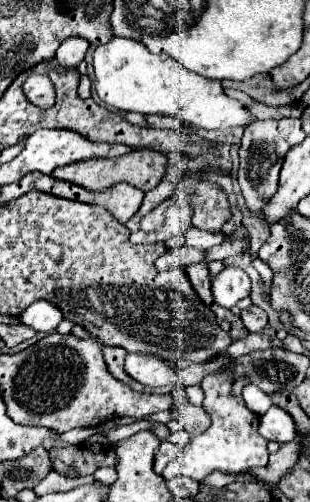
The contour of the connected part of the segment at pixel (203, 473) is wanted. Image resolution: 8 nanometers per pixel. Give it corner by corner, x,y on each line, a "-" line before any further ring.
248,334
244,340
236,340
230,344
230,348
224,352
224,356
230,360
230,364
226,368
222,368
222,372
212,372
210,376
206,376
200,384
200,388
204,390
204,402
202,408
206,410
208,418
210,418
210,426
206,432
198,434
198,436
190,436
190,442
180,450
180,454
164,468
162,476
168,478
176,478
176,476
188,476
194,478
198,482
202,482
210,472
246,472
250,468
256,466
266,466
268,460
268,450
266,450
266,440
262,440
262,436
258,434
258,422
260,418
246,408
244,400
240,394
234,394
232,390
232,376
234,376
234,362
250,352
256,350
266,350
272,348
272,340
266,334

